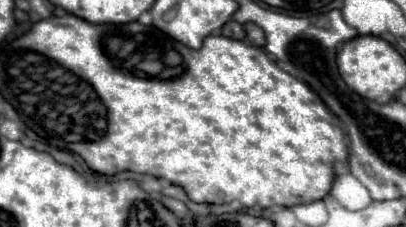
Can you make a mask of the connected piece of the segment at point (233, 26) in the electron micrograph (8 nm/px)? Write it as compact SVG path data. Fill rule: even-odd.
M229 20L229 22L223 26L221 34L223 34L223 36L227 36L227 38L245 40L245 30L243 30L243 26L241 26L239 22L235 22L235 20Z

